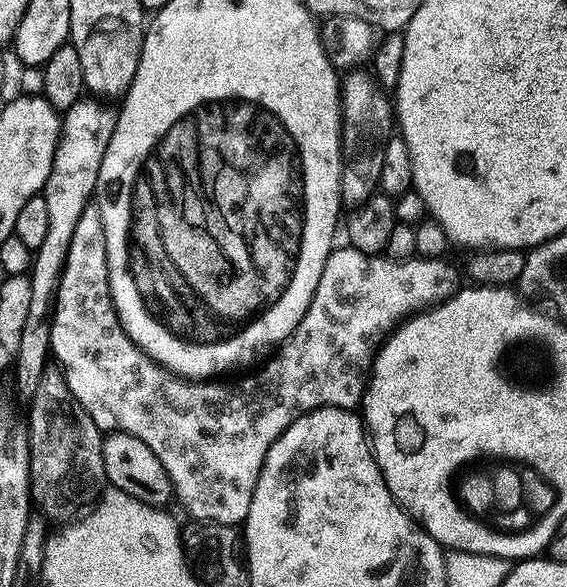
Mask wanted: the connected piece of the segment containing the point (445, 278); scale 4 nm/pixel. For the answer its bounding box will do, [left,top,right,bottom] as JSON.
[50,205,461,527]

